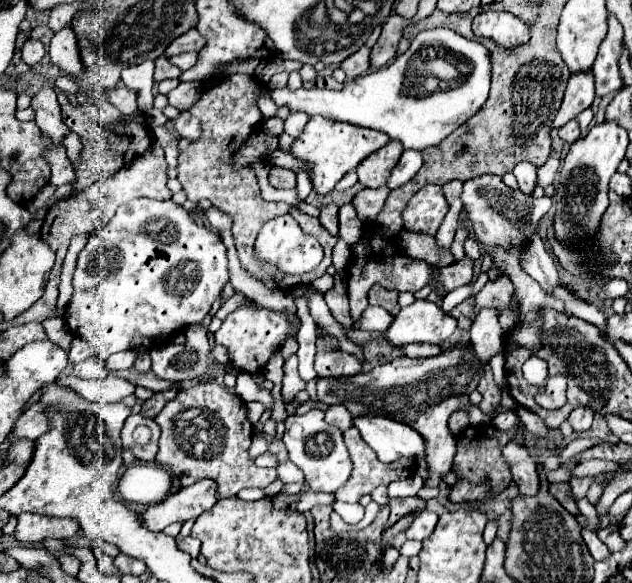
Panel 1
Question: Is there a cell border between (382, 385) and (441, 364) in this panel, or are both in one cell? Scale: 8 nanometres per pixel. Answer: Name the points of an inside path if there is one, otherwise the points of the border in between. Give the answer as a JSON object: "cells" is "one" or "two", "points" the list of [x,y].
{"cells":"one","points":[[411,373]]}

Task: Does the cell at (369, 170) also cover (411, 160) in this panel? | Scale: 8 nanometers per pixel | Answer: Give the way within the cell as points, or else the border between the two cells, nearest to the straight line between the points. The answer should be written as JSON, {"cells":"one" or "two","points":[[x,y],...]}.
{"cells":"two","points":[[387,186],[388,179],[405,150]]}

